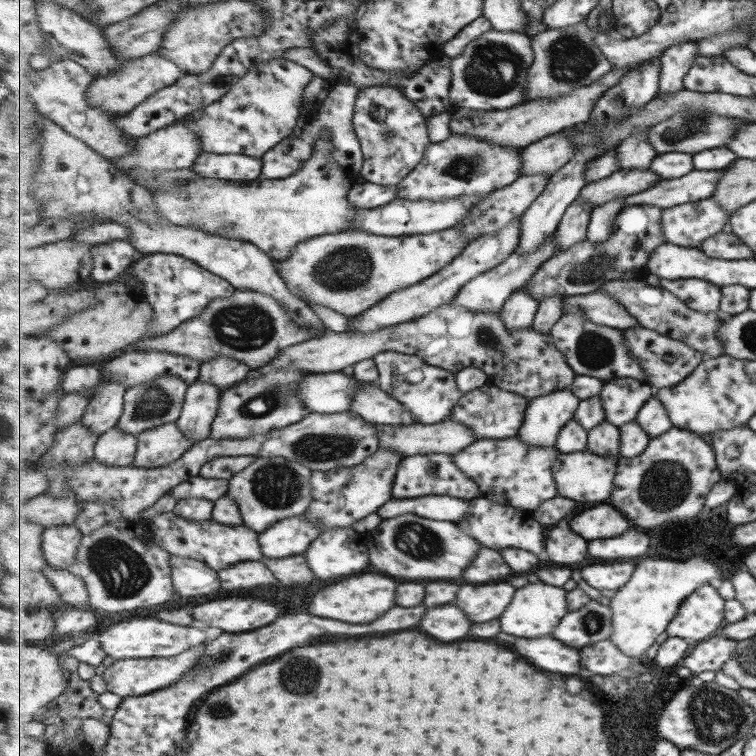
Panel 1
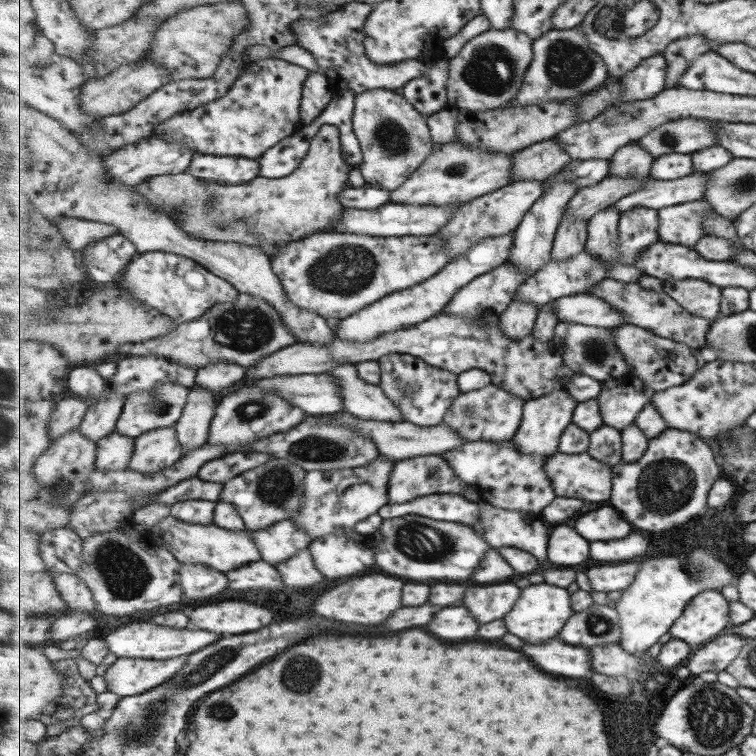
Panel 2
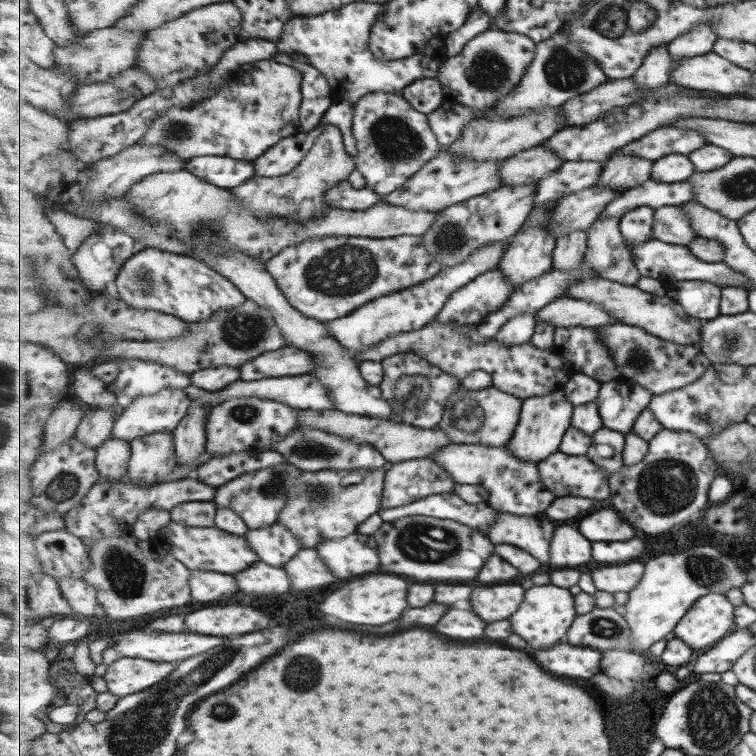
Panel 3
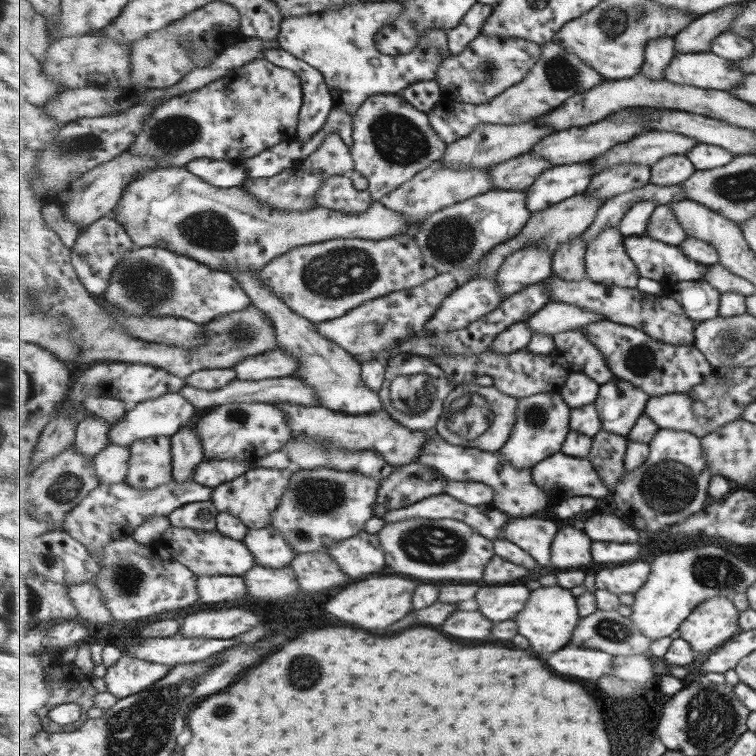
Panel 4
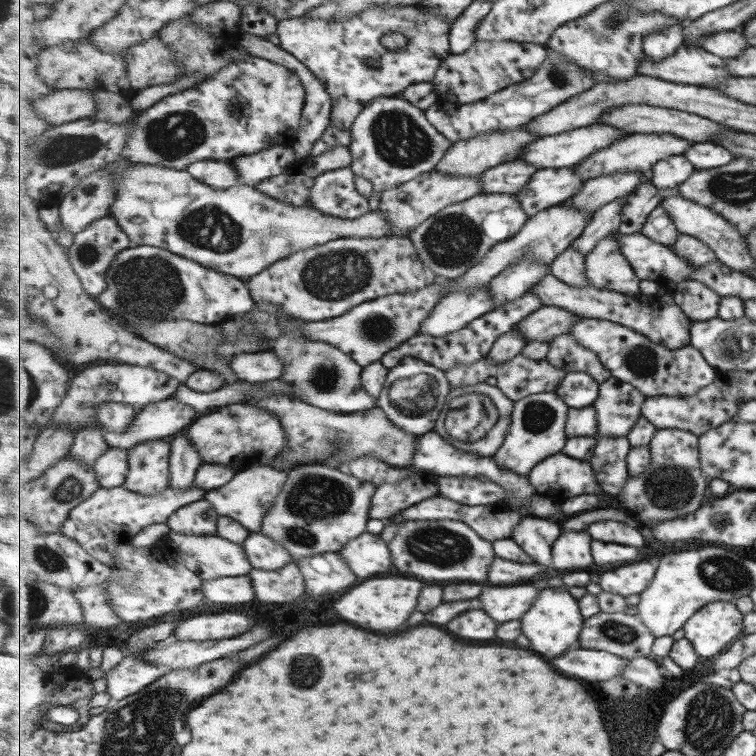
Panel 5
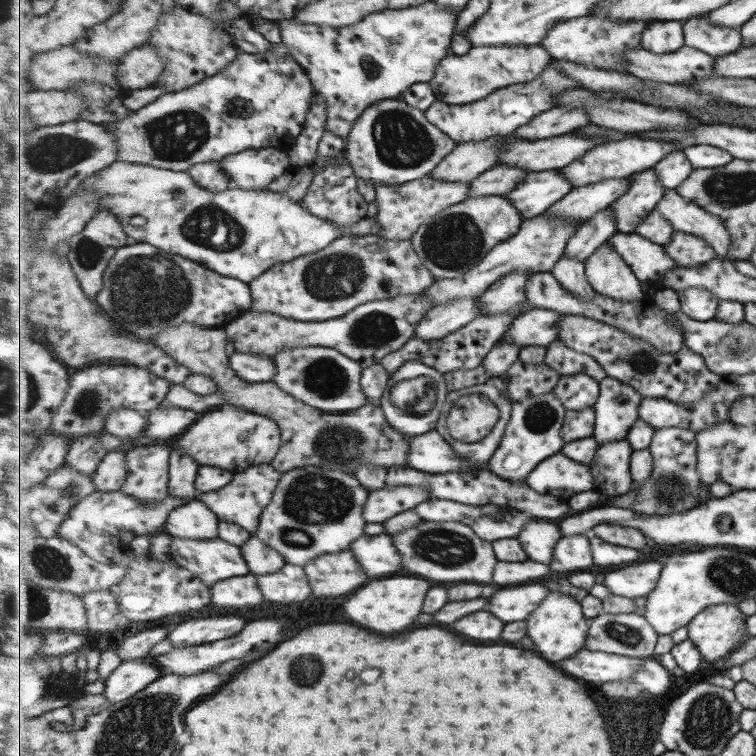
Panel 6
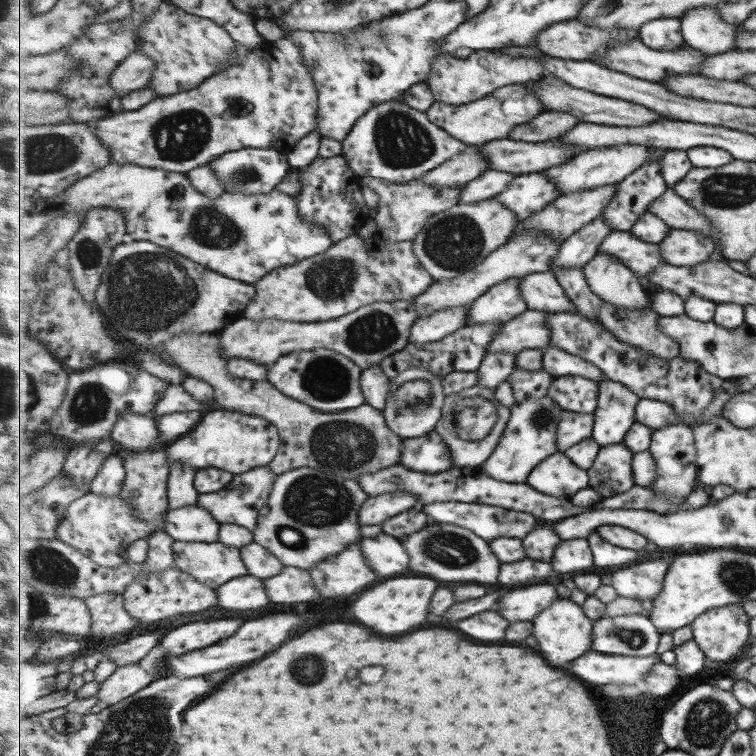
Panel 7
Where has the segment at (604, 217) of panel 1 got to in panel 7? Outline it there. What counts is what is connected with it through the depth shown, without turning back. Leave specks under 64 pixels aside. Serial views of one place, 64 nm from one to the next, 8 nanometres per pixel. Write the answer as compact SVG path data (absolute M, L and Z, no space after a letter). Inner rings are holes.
M599 252L584 266L584 273L593 292L603 301L627 309L651 304L651 295L638 274L611 254Z

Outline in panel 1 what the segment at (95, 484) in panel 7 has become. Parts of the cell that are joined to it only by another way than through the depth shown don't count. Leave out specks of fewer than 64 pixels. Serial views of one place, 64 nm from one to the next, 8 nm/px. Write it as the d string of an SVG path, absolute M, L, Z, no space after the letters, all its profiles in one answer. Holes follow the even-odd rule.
M119 425L98 436L96 458L113 466L135 465L138 436L123 431Z

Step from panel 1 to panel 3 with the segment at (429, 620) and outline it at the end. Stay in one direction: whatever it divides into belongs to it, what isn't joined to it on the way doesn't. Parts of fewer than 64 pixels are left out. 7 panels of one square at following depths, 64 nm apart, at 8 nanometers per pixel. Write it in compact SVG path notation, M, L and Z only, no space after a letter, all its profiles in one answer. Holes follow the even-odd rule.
M453 608L445 612L443 620L439 620L435 630L449 638L481 638L485 626L487 624L475 612Z

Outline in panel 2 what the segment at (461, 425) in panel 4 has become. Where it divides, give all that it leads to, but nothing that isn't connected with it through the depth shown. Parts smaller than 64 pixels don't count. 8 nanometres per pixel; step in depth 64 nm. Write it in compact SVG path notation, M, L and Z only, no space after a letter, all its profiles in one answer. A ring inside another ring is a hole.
M490 385L480 390L460 393L445 414L444 422L457 429L469 441L513 441L523 420L526 400L507 390Z

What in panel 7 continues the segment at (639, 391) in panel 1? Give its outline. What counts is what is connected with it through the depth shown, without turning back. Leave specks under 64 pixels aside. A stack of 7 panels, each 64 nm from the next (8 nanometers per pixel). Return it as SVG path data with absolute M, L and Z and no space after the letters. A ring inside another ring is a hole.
M605 378L599 384L593 438L602 447L623 443L637 422L636 408L642 398L619 381Z

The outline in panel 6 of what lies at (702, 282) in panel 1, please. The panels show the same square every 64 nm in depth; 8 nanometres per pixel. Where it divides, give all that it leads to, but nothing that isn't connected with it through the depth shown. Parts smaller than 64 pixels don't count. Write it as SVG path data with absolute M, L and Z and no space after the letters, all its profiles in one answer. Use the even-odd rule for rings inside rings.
M689 287L685 291L678 291L681 298L681 311L691 318L700 321L709 321L716 318L722 301L709 289Z

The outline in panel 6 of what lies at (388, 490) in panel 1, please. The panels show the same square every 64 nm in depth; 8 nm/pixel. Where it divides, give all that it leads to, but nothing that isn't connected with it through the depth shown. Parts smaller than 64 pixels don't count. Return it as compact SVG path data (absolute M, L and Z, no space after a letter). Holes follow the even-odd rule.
M318 466L295 468L283 474L271 504L260 517L259 528L255 534L261 536L271 547L281 551L287 563L305 566L309 561L313 561L313 558L349 549L357 539L365 535L367 520L363 508L369 500L369 494L369 488L361 484L355 474Z

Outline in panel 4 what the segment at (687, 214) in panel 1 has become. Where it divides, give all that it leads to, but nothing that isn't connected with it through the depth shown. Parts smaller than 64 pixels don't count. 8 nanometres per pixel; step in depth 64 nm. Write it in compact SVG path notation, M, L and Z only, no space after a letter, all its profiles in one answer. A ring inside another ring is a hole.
M671 205L658 206L652 214L652 220L649 222L647 234L650 238L671 244L681 246L687 241L690 234L687 229L681 225L677 215L673 212Z

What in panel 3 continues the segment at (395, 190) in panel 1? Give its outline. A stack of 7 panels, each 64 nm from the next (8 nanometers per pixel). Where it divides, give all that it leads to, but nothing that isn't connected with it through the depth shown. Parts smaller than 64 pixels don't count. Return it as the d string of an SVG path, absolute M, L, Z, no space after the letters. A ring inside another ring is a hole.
M345 180L341 186L327 192L327 203L333 208L367 210L375 206L377 202L383 201L384 196L369 187L355 189L349 180Z

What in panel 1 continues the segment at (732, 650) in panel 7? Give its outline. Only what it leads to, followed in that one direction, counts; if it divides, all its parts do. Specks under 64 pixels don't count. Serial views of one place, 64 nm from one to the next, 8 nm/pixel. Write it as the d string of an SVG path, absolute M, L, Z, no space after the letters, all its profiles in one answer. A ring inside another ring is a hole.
M715 585L701 586L681 603L680 611L669 623L668 636L679 636L691 647L710 639L727 624L725 602L716 592Z

